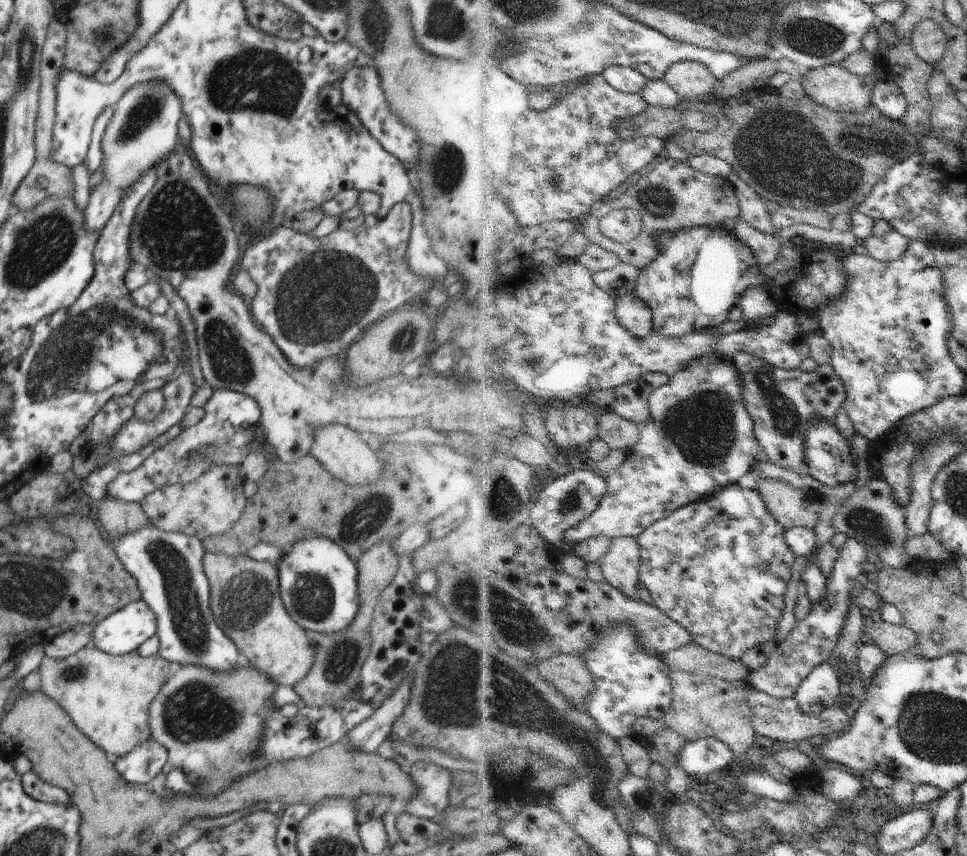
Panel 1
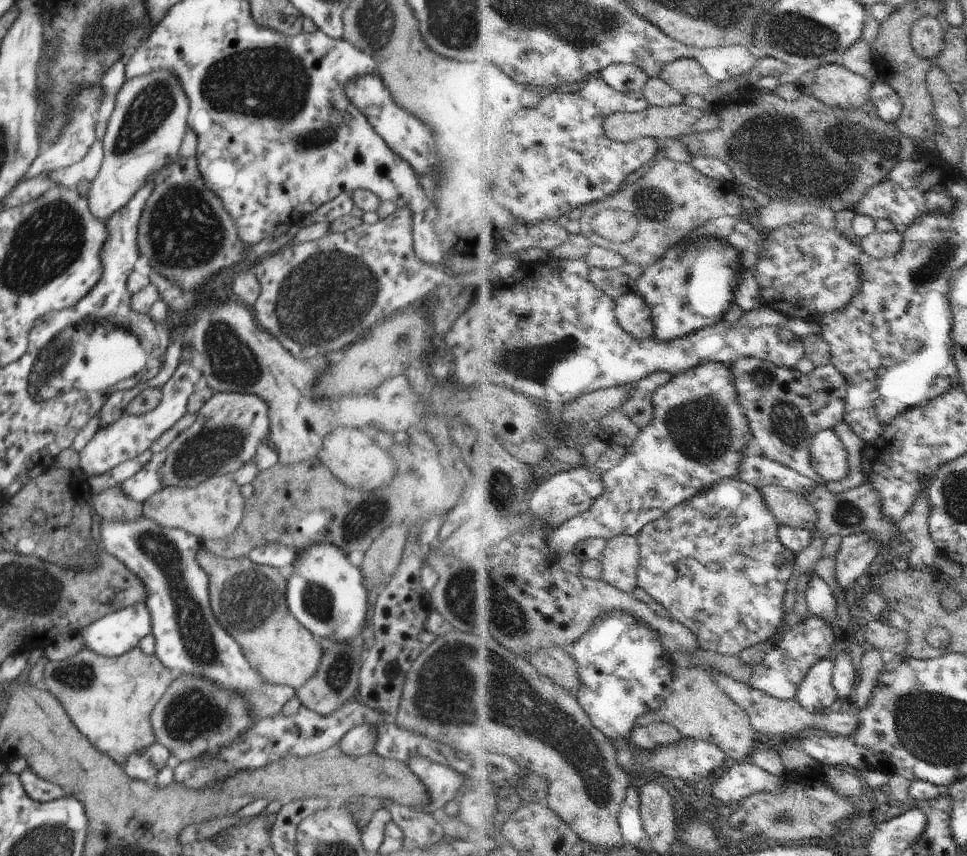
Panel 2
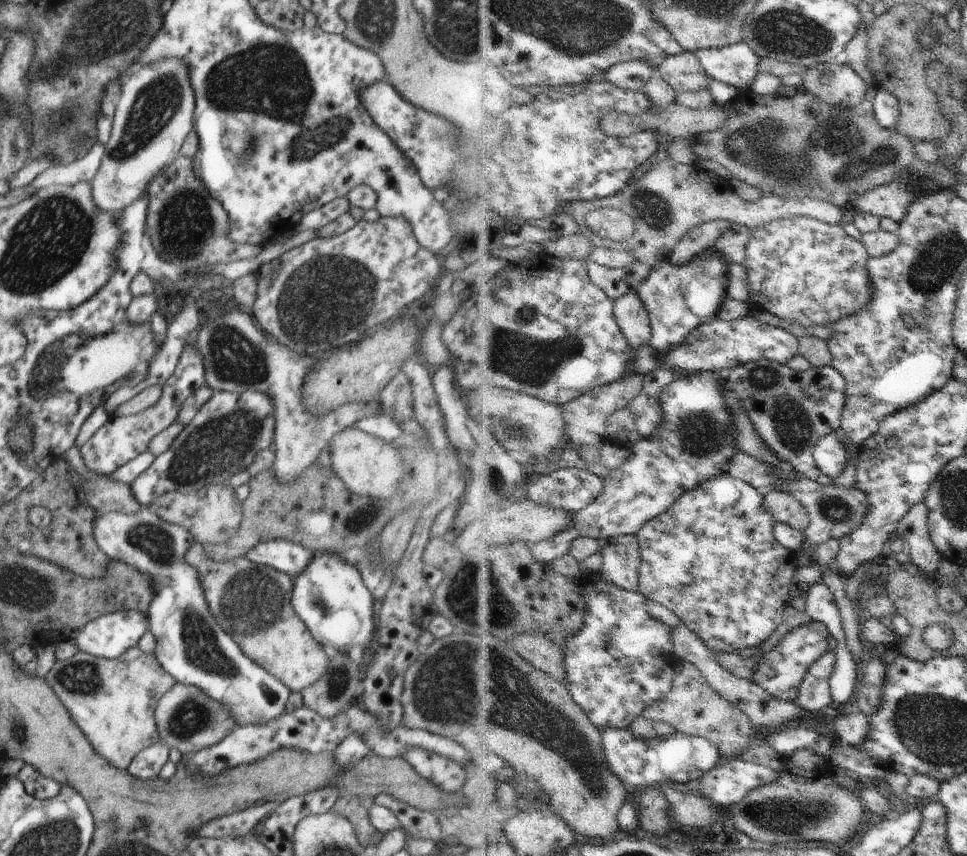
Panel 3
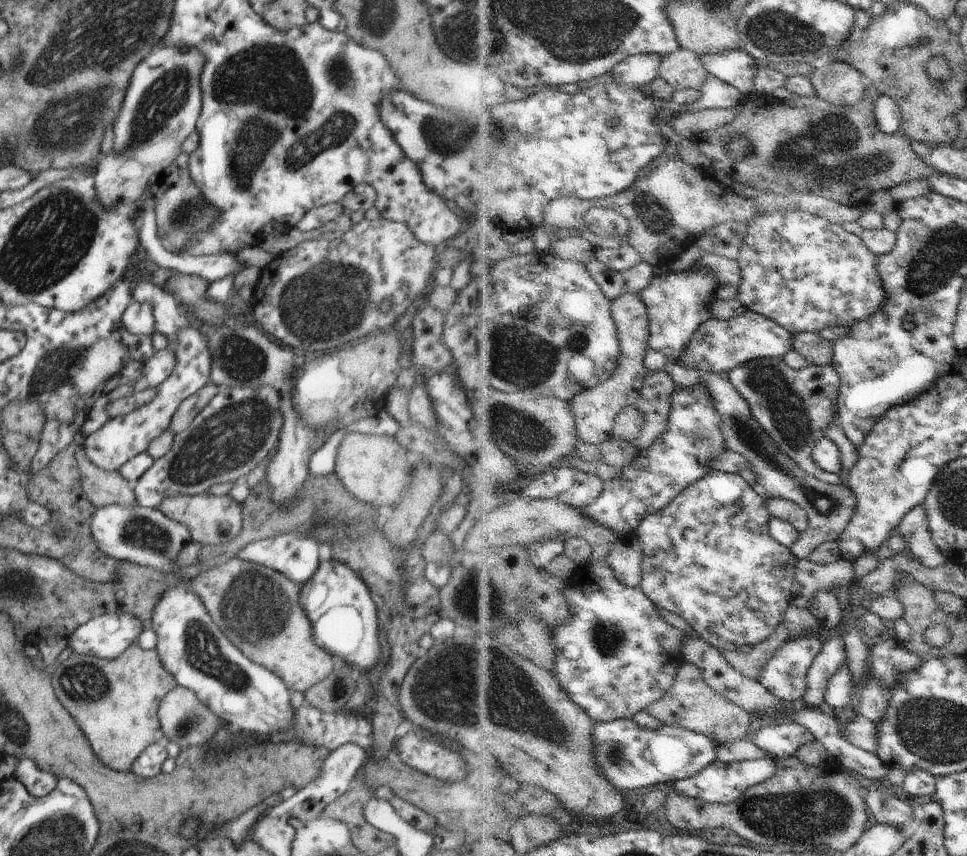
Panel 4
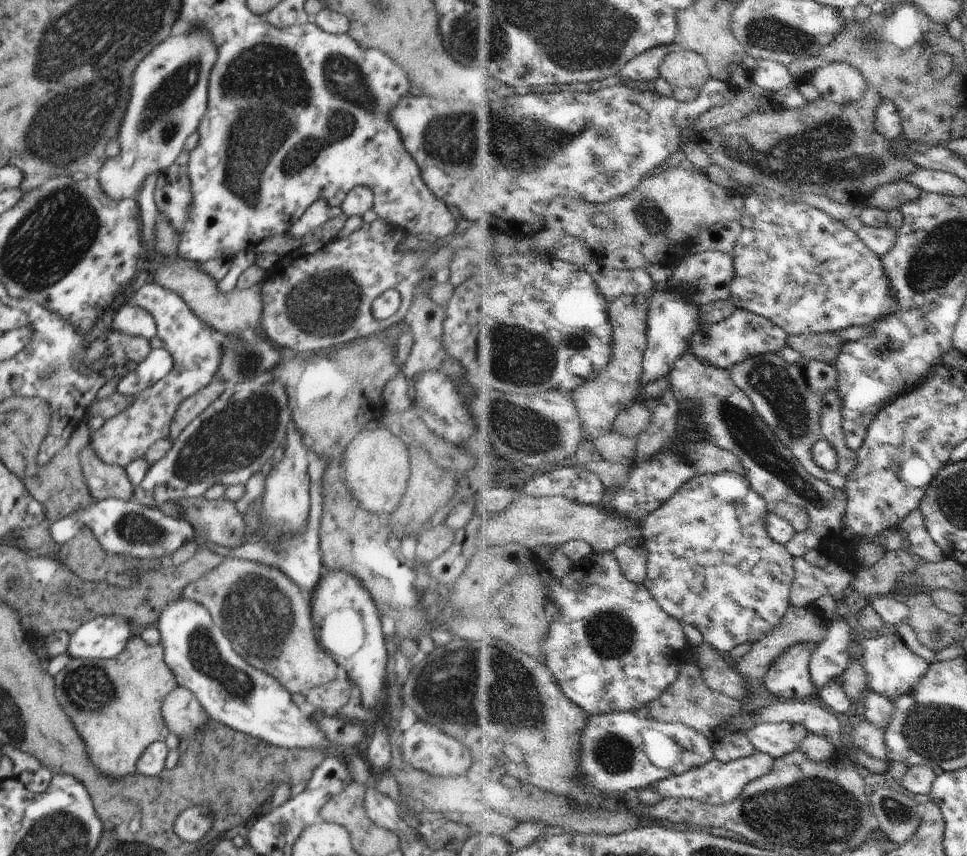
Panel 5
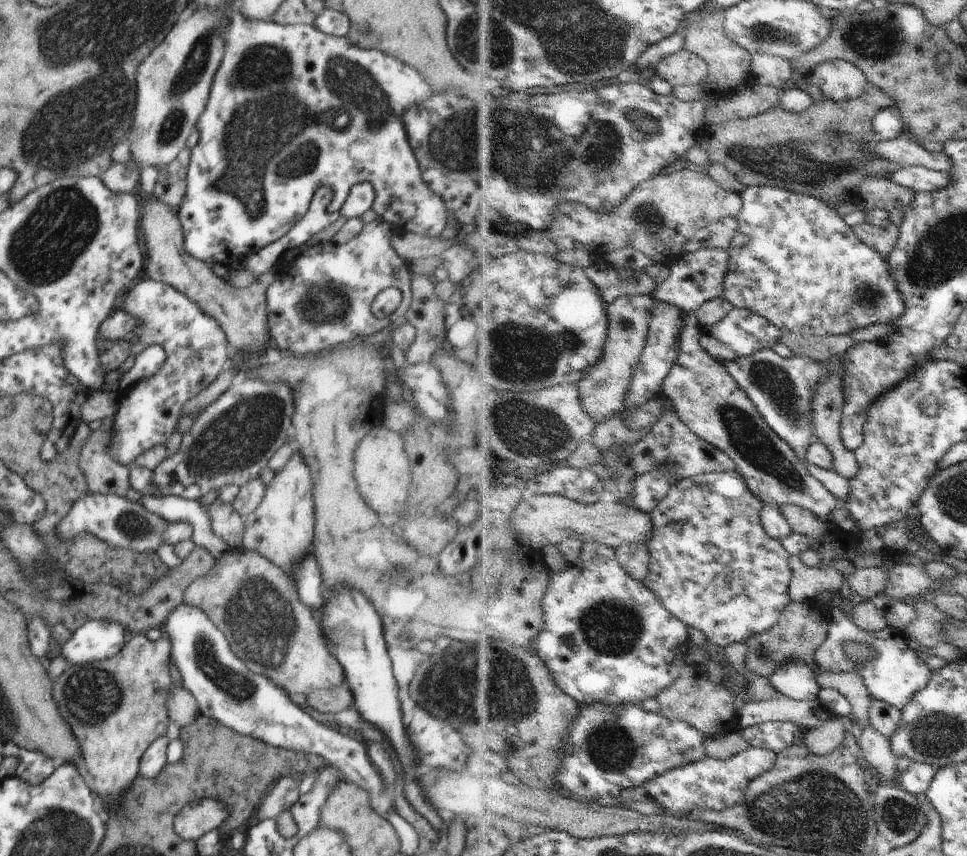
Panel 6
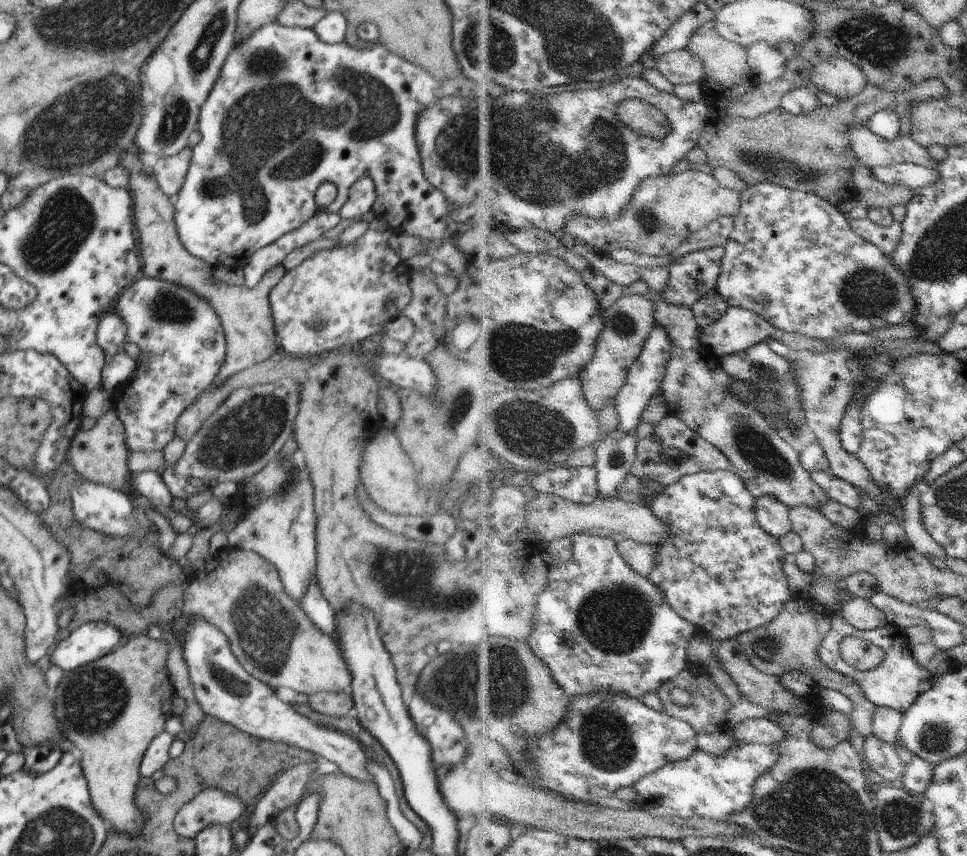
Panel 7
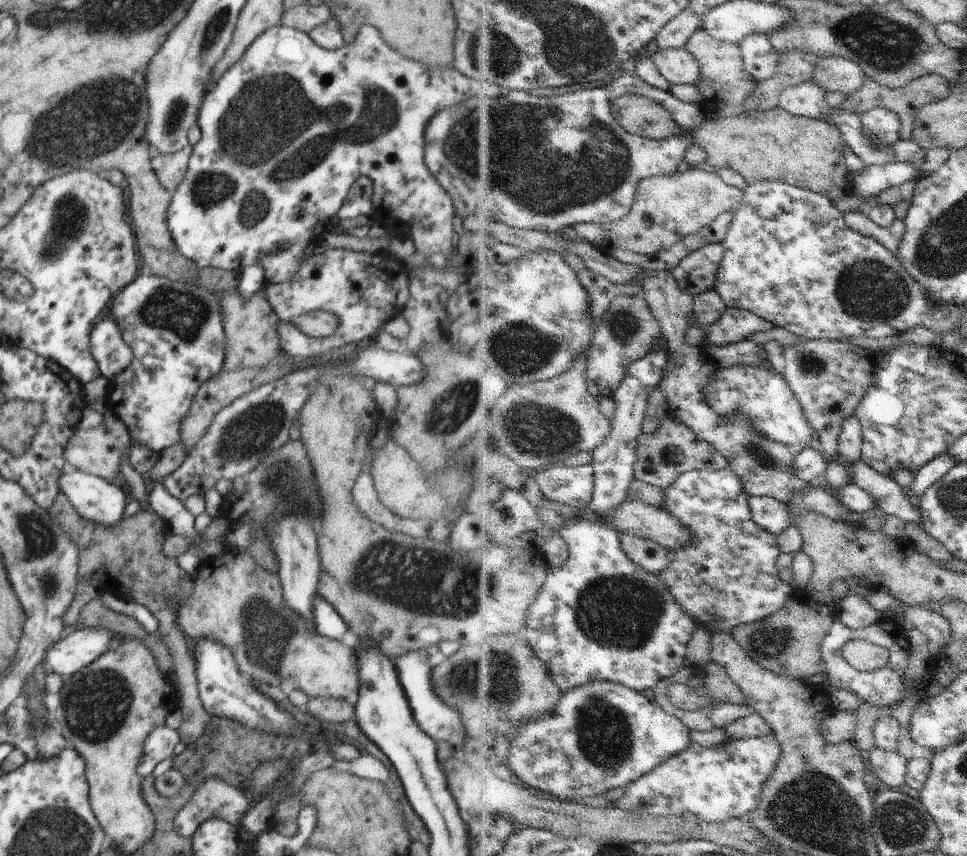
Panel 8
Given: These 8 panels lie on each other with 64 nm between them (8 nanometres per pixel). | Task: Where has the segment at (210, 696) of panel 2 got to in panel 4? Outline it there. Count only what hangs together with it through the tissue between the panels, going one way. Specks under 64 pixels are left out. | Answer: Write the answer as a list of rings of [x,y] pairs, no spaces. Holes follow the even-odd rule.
[[[178,684],[162,698],[157,715],[164,741],[171,741],[174,744],[178,744],[182,751],[190,748],[190,746],[204,746],[212,743],[216,731],[223,725],[226,725],[226,722],[220,719],[214,711],[211,711],[197,697],[195,692]]]

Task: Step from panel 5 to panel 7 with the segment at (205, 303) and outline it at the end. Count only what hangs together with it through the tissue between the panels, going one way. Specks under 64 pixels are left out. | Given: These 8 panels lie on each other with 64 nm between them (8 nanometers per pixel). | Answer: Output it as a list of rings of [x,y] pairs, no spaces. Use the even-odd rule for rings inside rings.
[[[129,171],[129,190],[133,198],[133,218],[140,236],[140,250],[142,250],[142,275],[153,279],[176,283],[182,288],[192,291],[203,298],[218,315],[222,328],[228,339],[228,349],[224,357],[224,364],[217,374],[216,386],[237,375],[238,372],[255,364],[265,361],[270,355],[279,350],[275,333],[269,292],[274,285],[285,275],[285,268],[277,264],[261,276],[253,286],[230,286],[226,283],[216,283],[212,278],[212,267],[203,260],[193,257],[183,247],[175,228],[174,200],[167,197],[157,185],[154,176]]]

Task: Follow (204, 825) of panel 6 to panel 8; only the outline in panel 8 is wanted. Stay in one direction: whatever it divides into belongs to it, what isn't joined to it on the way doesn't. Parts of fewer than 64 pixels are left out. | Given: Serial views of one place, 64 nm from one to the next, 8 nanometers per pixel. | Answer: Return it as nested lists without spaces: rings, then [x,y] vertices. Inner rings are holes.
[[[209,778],[196,789],[190,800],[176,813],[173,827],[181,837],[191,838],[202,823],[215,817],[220,817],[223,821],[240,827],[244,815],[252,804],[252,800],[236,787],[230,786],[220,778]]]

